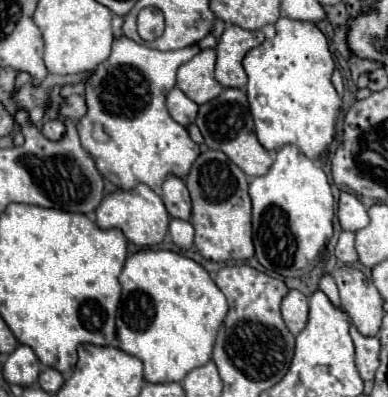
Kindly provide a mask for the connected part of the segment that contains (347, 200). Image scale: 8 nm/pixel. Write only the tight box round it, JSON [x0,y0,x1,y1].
[337,193,369,231]

